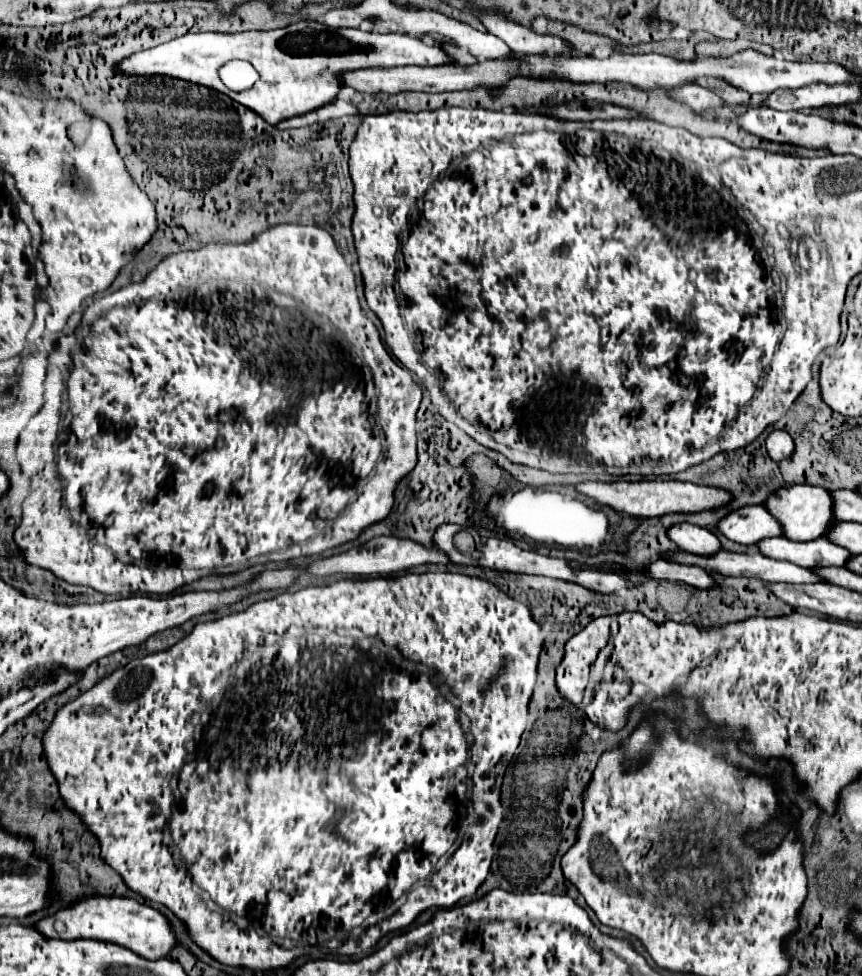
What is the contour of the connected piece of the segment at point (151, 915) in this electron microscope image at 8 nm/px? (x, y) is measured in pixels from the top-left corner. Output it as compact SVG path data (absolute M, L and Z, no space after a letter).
M108 896L108 898L86 898L72 908L60 910L36 924L36 928L48 938L62 938L62 940L78 940L78 938L94 938L112 942L118 946L126 946L128 950L136 952L146 960L160 960L166 958L168 952L176 946L176 932L168 918L158 910L140 904L132 898L122 896Z

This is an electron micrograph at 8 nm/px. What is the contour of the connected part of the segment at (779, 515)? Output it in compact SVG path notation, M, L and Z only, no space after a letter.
M810 484L780 488L780 490L772 492L762 506L780 522L784 536L792 542L808 542L808 540L824 536L826 526L830 526L830 522L834 520L832 500L830 500L828 490L824 490L820 486L810 486Z

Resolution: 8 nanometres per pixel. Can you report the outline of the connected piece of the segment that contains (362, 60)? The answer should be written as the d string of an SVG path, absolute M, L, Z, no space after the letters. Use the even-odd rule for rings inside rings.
M302 20L280 30L248 30L234 34L200 32L186 34L156 48L132 54L122 60L118 70L132 74L164 74L208 86L216 92L228 94L232 100L262 114L266 122L278 124L292 116L312 112L338 98L342 88L342 74L360 68L394 68L394 66L440 66L450 64L450 58L440 46L422 42L408 34L378 34L362 32L358 28L328 28L322 22ZM228 60L248 60L260 74L258 82L244 92L228 90L218 78L218 68Z

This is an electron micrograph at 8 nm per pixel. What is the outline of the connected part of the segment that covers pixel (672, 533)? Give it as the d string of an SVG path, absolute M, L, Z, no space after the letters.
M688 522L672 524L666 530L666 534L680 550L686 550L686 552L692 552L692 554L710 556L710 554L716 554L720 550L718 538L702 526L694 526L694 524L688 524Z

